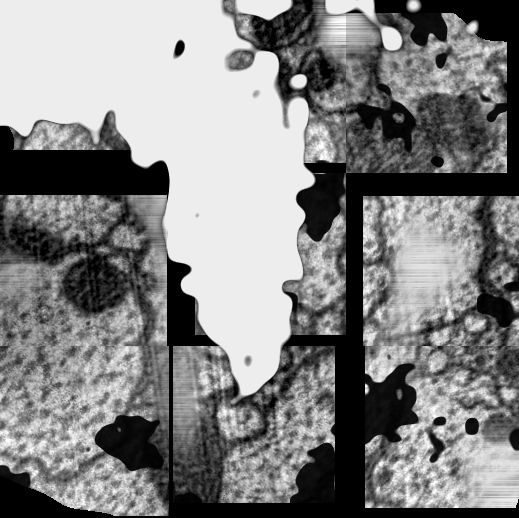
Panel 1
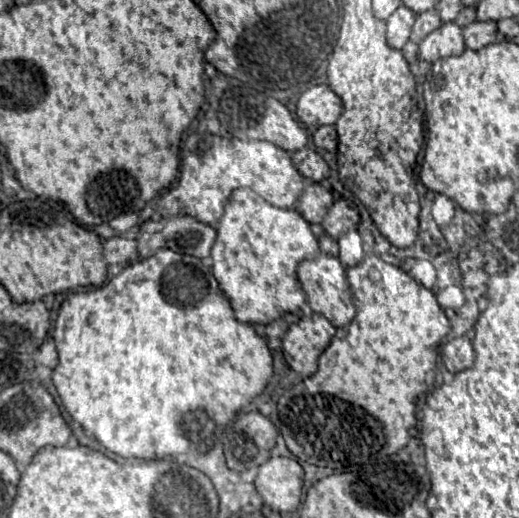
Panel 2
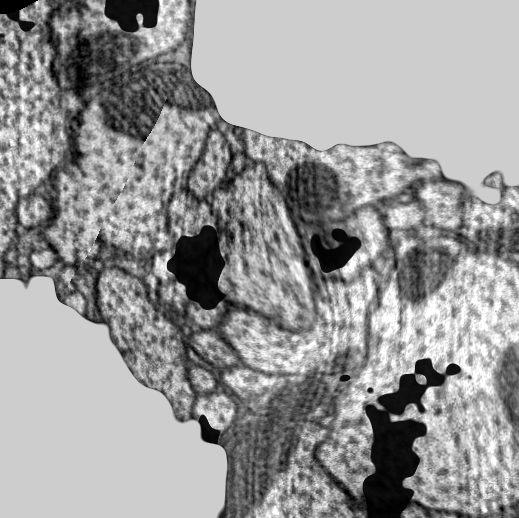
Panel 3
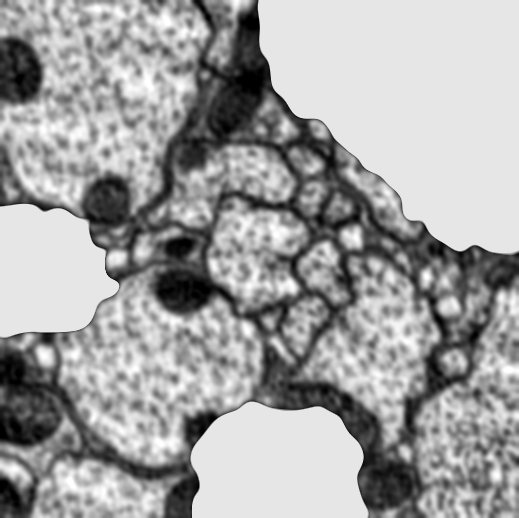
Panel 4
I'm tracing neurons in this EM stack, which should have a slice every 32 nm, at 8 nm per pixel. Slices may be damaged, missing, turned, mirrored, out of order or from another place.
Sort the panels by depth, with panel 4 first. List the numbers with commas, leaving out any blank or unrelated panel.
4, 3, 2, 1

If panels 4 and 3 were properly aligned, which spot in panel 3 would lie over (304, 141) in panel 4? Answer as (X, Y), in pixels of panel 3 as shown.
(217, 367)

